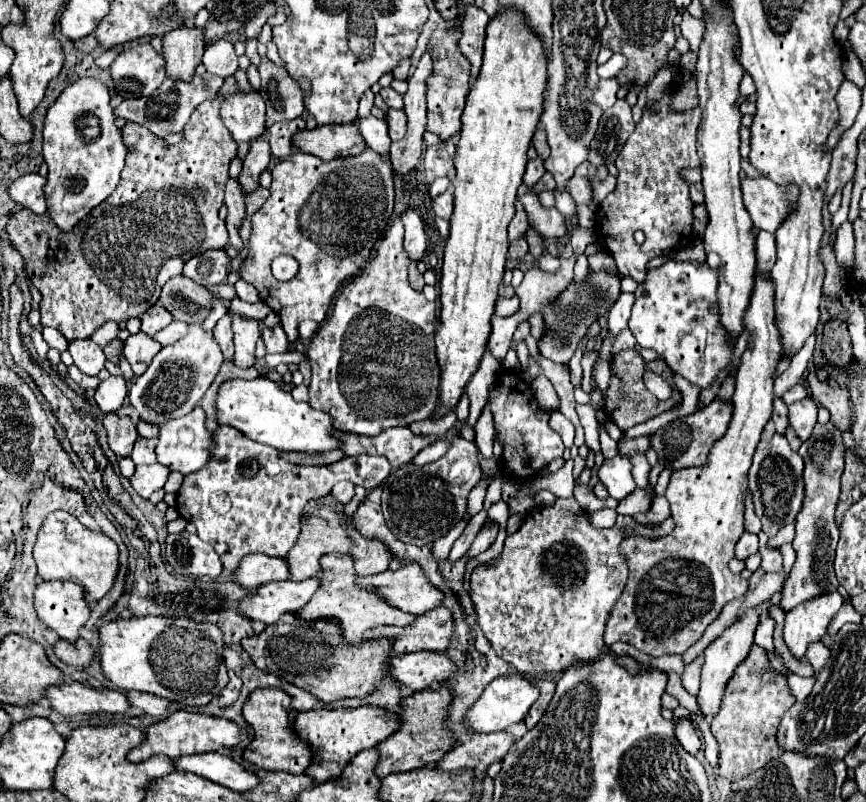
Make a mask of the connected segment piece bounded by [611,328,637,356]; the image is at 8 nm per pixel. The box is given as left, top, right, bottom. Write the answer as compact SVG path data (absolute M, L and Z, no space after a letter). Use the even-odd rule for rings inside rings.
M629 328L621 330L621 332L615 336L615 340L613 340L613 348L611 348L611 354L617 356L621 350L627 350L627 348L633 348L633 350L637 348L637 342L635 342L635 338L633 338L633 334L631 334Z

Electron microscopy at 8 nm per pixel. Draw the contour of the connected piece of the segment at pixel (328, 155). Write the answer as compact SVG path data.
M353 124L317 126L313 130L301 130L293 138L293 146L305 154L313 154L321 160L333 160L337 156L359 154L365 148L357 128Z

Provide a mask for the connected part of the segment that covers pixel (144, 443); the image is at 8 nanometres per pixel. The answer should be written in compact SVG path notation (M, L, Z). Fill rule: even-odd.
M137 438L135 448L131 452L131 460L135 464L155 464L157 462L155 444L157 444L157 438Z

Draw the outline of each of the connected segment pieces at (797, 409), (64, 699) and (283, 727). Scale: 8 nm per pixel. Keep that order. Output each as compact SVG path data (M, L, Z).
M803 398L789 406L789 426L801 440L807 440L817 422L817 404L811 398Z
M63 682L59 686L49 686L45 690L45 700L53 710L63 716L75 714L125 714L129 710L127 698L117 690L95 690L79 682Z
M257 688L243 704L243 718L253 726L255 738L243 750L243 758L257 768L281 770L289 774L305 774L313 754L311 748L293 732L293 710L289 708L291 696L279 688Z

